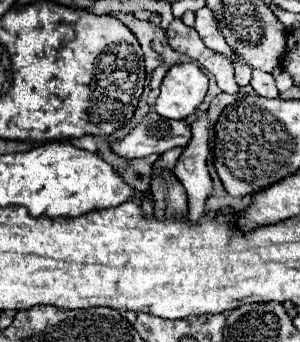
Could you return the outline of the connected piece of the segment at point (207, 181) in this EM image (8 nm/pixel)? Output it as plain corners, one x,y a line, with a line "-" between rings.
200,114
192,124
192,140
174,166
176,178
188,192
190,220
198,222
204,214
204,202
212,194
212,178
206,168
208,158
208,116

